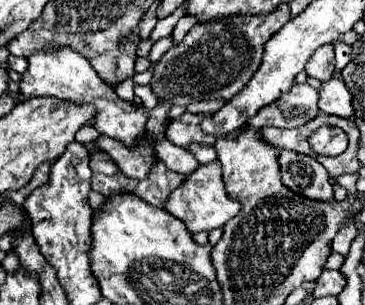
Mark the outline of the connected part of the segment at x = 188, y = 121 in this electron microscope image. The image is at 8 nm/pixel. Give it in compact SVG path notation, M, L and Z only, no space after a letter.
M186 111L184 115L180 115L178 119L172 119L172 121L168 123L166 137L168 137L174 145L178 145L178 147L182 147L182 149L188 149L188 145L192 145L192 143L210 145L210 147L212 147L220 135L206 135L206 133L200 129L200 123L202 123L204 117L206 117L206 115L194 115L194 113L188 113L188 111Z

